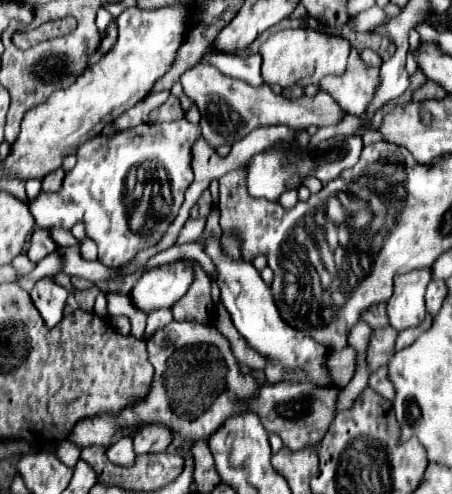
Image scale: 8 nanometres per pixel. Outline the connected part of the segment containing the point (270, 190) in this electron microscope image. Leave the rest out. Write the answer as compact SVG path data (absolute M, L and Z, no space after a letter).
M336 134L312 150L310 150L310 146L306 146L306 148L300 146L298 150L296 150L296 146L292 146L292 150L288 154L260 152L258 156L254 156L246 164L246 168L248 168L248 192L250 192L250 196L258 196L258 198L266 198L266 200L278 200L284 190L298 188L302 184L302 180L306 178L306 174L312 174L326 184L326 182L334 180L336 176L340 176L342 170L352 168L360 158L362 148L364 148L364 142L360 136Z

